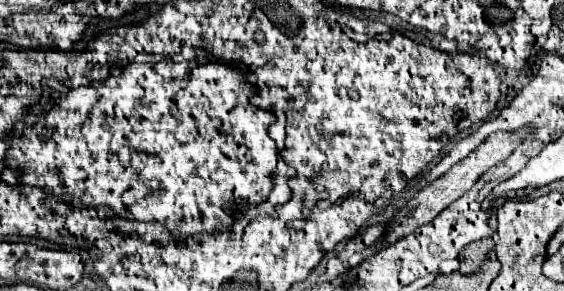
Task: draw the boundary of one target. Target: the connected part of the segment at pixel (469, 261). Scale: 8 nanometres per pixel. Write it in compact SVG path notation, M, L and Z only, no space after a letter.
M485 238L485 240L479 240L479 242L473 242L471 246L467 246L467 250L461 250L459 254L459 262L461 262L461 268L459 272L461 274L475 274L483 262L489 260L489 250L493 250L495 244L491 238Z

